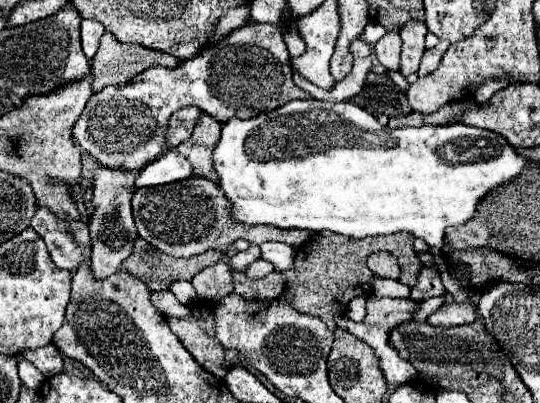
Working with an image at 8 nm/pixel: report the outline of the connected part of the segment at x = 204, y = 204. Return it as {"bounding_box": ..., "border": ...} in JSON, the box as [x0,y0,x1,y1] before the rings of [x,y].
{"bounding_box":[132,177,316,257],"border":[[[204,177],[136,189],[132,209],[138,235],[172,257],[192,257],[210,249],[226,249],[238,239],[248,239],[254,245],[264,241],[284,241],[298,247],[306,237],[316,237],[314,233],[302,233],[298,229],[286,233],[284,229],[266,229],[266,225],[230,225],[230,217],[226,217],[226,197],[222,197],[218,185]]]}

